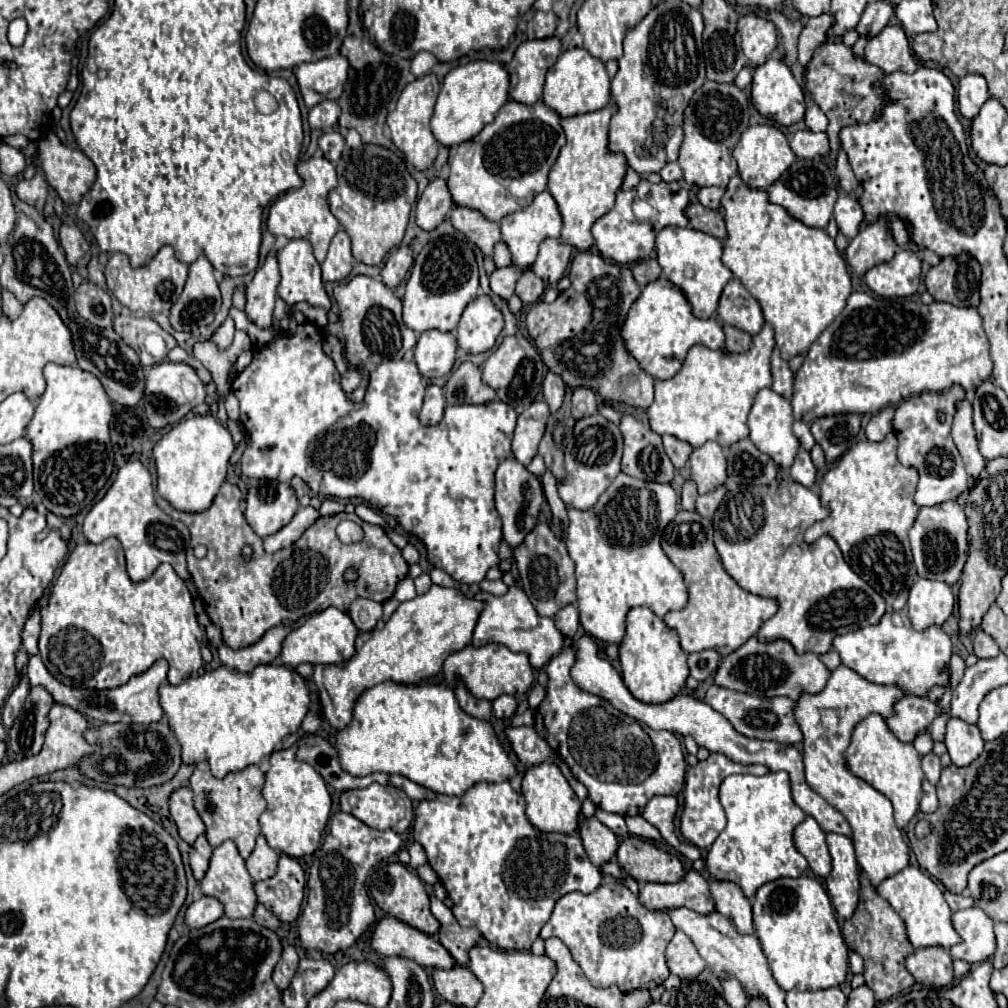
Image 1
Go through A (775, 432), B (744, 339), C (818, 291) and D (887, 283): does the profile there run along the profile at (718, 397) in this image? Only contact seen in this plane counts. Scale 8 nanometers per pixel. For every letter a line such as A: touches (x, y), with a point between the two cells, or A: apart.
A: touches (751, 407)
B: touches (741, 352)
C: touches (773, 332)
D: apart

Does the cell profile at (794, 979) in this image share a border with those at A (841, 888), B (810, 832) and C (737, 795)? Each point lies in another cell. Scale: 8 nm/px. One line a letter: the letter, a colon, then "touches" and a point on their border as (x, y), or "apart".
A: touches (831, 902)
B: touches (816, 877)
C: touches (775, 880)

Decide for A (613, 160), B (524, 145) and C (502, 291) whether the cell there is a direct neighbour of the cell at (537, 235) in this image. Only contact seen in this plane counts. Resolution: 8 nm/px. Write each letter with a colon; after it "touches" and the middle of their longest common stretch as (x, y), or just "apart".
A: touches (557, 210)
B: touches (525, 207)
C: touches (518, 266)

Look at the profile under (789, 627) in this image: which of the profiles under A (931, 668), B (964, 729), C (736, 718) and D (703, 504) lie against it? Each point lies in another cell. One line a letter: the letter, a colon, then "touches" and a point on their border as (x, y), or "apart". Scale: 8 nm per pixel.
A: touches (857, 629)
B: apart
C: apart
D: touches (720, 504)

